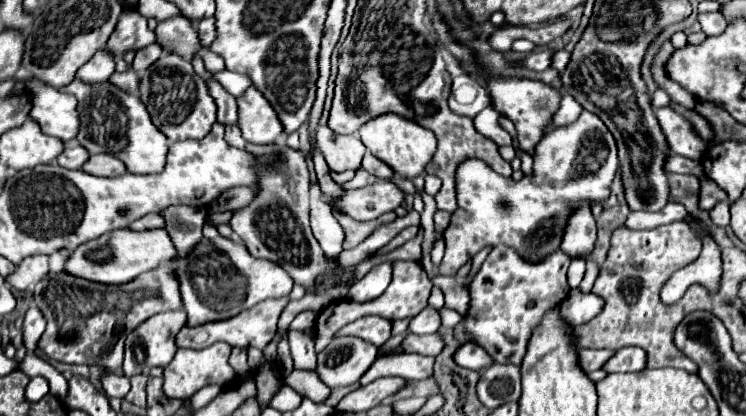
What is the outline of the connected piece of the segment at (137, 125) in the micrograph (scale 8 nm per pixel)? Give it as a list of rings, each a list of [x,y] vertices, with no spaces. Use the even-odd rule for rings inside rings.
[[[80,80],[70,82],[60,88],[60,92],[74,94],[78,100],[78,112],[82,120],[80,136],[76,138],[90,154],[108,152],[126,164],[126,172],[130,174],[160,174],[166,166],[168,156],[168,140],[160,130],[152,124],[144,104],[140,98],[128,92],[120,92],[120,88],[112,88],[112,84],[82,84]]]

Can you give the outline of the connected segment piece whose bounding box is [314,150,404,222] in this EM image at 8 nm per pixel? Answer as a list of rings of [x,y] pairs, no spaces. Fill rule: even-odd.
[[[314,150],[314,168],[318,174],[318,184],[332,208],[350,216],[356,222],[376,220],[378,216],[392,212],[396,206],[402,204],[402,192],[390,180],[378,180],[370,186],[358,190],[344,190],[340,188],[328,174],[326,162]]]

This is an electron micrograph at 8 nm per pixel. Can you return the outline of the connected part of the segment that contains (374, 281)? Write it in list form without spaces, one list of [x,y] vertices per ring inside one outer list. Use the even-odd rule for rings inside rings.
[[[382,262],[382,264],[374,266],[362,280],[358,280],[348,290],[348,296],[350,296],[350,300],[356,300],[356,302],[372,300],[388,288],[390,278],[392,278],[392,262]]]

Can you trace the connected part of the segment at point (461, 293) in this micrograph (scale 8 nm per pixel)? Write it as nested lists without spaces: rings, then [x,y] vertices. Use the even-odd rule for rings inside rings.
[[[436,276],[434,284],[438,288],[442,288],[442,292],[446,296],[446,306],[454,308],[464,317],[469,306],[470,294],[468,294],[468,290],[464,290],[462,280],[454,280],[454,278],[448,278],[448,276]]]

